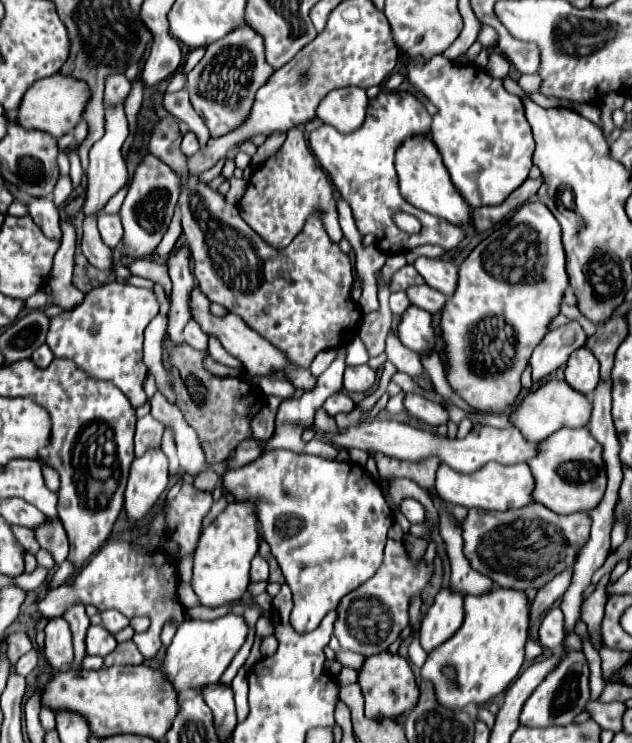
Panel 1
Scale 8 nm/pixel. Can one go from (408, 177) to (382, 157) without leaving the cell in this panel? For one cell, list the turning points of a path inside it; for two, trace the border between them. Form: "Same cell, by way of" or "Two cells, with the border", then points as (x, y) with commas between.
Two cells, with the border (418, 135), (403, 141), (403, 144), (397, 149), (394, 164), (398, 175), (399, 191), (403, 199), (411, 203), (413, 207), (427, 212)

